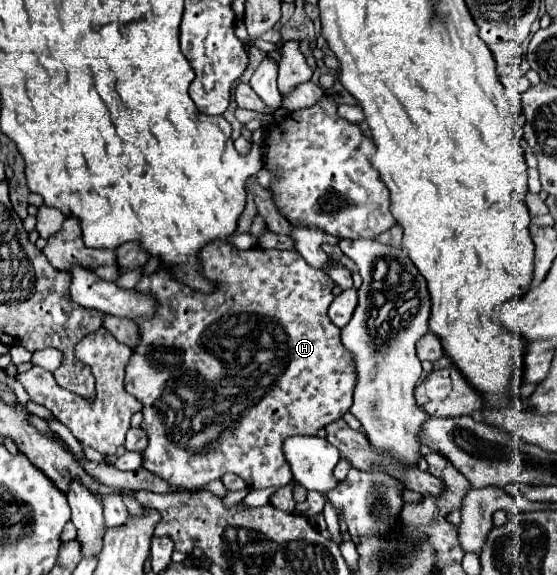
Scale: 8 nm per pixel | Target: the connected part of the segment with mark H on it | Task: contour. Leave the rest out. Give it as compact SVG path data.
M224 241L210 243L202 251L202 269L208 279L218 281L218 291L212 295L198 295L190 287L176 283L168 271L158 271L148 277L142 277L134 287L138 293L152 295L156 301L156 313L152 317L136 319L140 339L138 339L138 345L132 347L132 357L124 369L126 371L124 387L128 393L132 393L142 403L144 419L142 419L140 427L148 435L148 447L144 451L142 467L160 475L162 479L168 479L168 483L176 483L176 487L186 487L186 489L200 489L208 481L220 479L224 473L240 475L252 489L284 487L292 481L292 471L282 453L284 439L288 439L292 435L316 435L322 427L340 419L352 405L352 393L356 387L354 355L342 345L340 329L334 323L330 323L330 317L328 317L328 307L334 299L332 289L336 283L322 271L308 267L304 257L296 251L278 251L278 249L240 251L234 245L224 243Z

